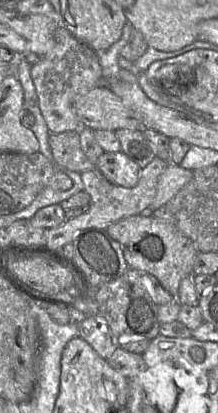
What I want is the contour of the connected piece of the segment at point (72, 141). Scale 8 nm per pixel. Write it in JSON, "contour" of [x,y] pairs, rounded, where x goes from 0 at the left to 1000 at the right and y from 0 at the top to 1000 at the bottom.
{"contour":[[[362,317],[229,322],[225,351],[248,392],[284,404],[367,421],[440,407],[376,366]]]}

